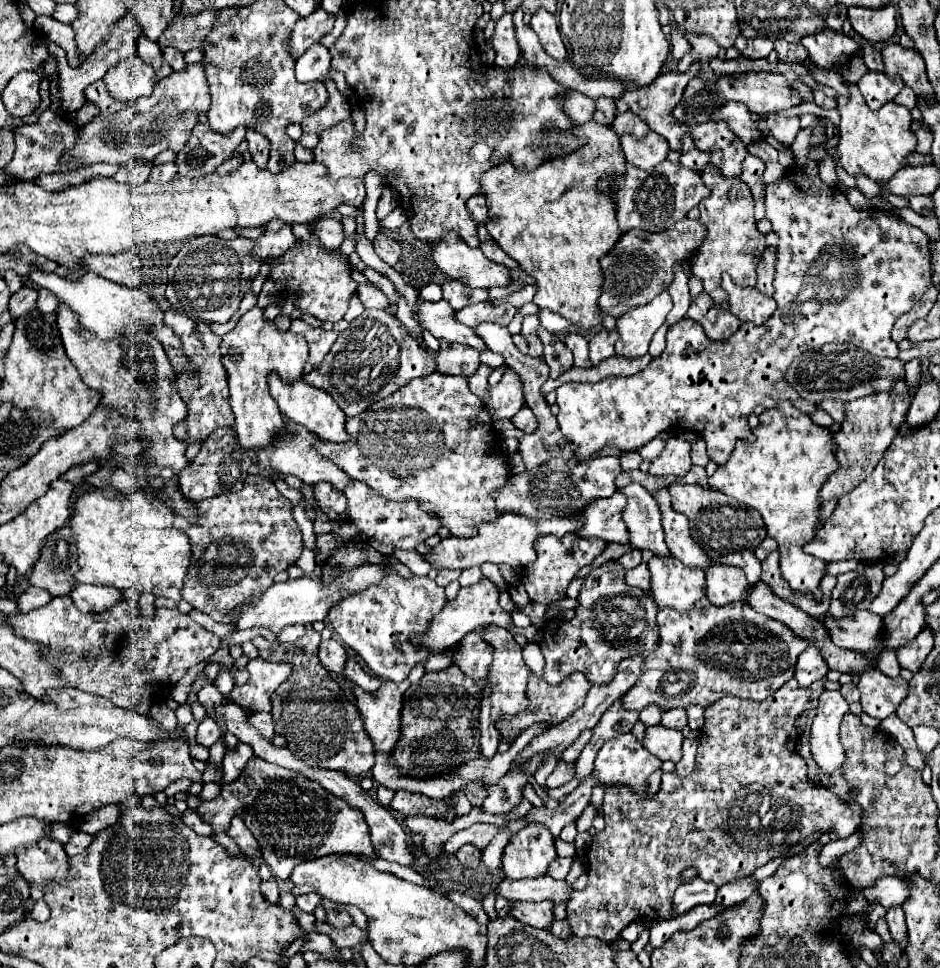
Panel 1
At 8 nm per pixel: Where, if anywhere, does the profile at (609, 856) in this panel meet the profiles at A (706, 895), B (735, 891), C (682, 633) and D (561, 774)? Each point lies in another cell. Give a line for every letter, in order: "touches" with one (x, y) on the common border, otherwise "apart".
A: touches (672, 898)
B: touches (733, 880)
C: touches (749, 698)
D: apart

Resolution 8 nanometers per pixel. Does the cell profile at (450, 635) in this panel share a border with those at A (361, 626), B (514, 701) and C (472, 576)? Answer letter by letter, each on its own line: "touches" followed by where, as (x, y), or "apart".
A: touches (425, 632)
B: touches (497, 626)
C: touches (474, 583)

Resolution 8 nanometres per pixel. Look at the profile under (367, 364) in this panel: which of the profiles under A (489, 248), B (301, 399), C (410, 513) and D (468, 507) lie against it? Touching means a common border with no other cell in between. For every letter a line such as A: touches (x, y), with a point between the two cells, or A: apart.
A: apart
B: touches (328, 394)
C: apart
D: touches (392, 393)

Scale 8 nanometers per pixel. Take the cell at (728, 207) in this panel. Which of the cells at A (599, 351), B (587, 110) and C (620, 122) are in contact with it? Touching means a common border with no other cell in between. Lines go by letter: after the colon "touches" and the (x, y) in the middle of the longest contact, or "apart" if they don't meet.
A: apart
B: apart
C: apart

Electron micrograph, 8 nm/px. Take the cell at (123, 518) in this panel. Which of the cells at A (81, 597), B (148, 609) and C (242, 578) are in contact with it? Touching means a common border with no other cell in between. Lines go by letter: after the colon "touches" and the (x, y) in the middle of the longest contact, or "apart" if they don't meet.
A: touches (100, 585)
B: touches (149, 593)
C: touches (191, 552)

